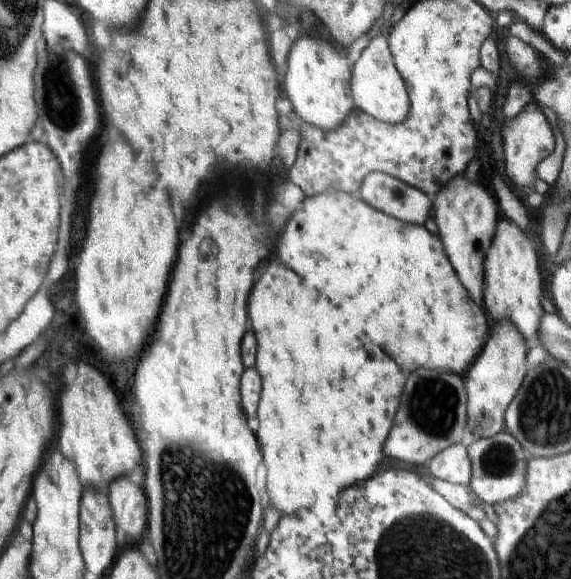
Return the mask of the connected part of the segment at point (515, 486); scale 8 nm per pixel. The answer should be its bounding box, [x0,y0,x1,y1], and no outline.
[466,429,527,505]

